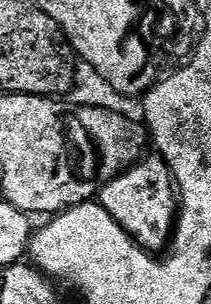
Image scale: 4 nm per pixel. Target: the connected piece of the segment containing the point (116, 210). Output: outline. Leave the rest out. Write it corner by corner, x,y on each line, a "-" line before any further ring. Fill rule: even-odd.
158,154
145,160
137,159
131,168
124,169
119,176
101,183
98,202
132,235
139,248
160,254
169,247
178,215
178,193
168,170
168,165
-
161,251
161,252
160,252

